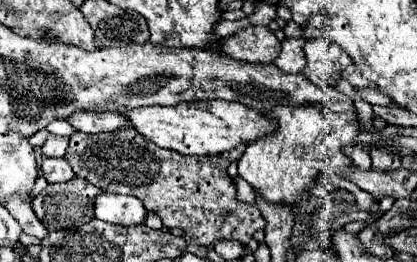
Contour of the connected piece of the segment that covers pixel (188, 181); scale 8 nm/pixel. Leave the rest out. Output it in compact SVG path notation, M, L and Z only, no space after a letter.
M117 130L109 134L83 134L75 132L69 140L69 148L65 154L65 160L71 164L75 176L85 178L93 182L103 192L113 194L131 194L137 196L149 212L157 212L167 228L179 228L183 230L189 240L209 246L215 240L231 238L247 244L251 236L257 230L265 228L265 218L261 218L261 212L255 204L245 204L237 200L237 188L235 182L229 178L227 168L233 160L239 160L245 152L245 146L237 146L221 156L209 156L209 158L185 158L183 154L173 154L173 150L159 148L157 144L149 142L147 138L141 138L137 130Z

